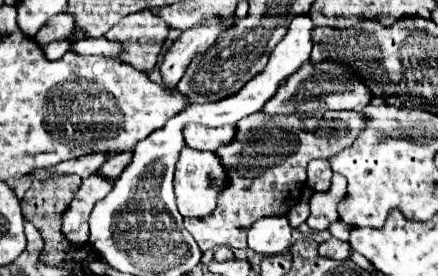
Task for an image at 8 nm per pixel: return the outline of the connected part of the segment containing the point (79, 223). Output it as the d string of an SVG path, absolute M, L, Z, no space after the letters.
M91 175L87 179L83 179L75 197L71 199L65 213L61 215L61 221L63 221L61 231L63 231L63 237L71 245L81 247L87 243L87 235L89 235L87 217L89 217L91 209L95 207L95 203L111 191L111 185L113 185L113 181L107 181L105 177L99 177L99 175Z

